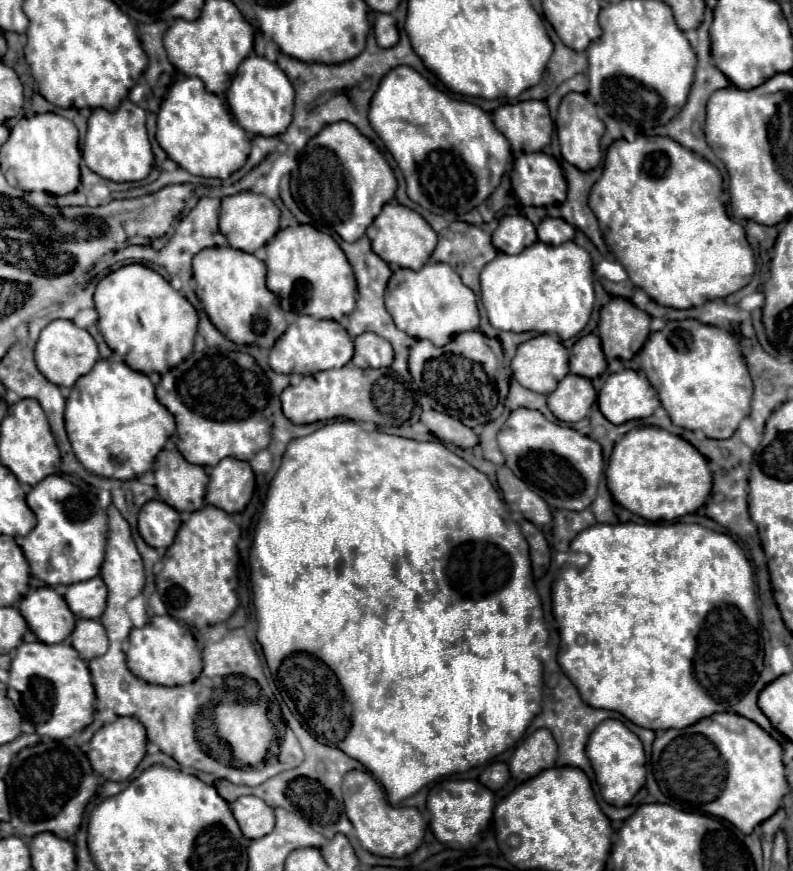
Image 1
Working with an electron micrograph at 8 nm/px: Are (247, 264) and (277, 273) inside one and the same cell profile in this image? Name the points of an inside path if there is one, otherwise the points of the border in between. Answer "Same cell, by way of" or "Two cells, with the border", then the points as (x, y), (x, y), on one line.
Two cells, with the border (266, 266), (267, 287), (274, 294), (276, 294), (277, 297), (279, 297), (280, 302)

